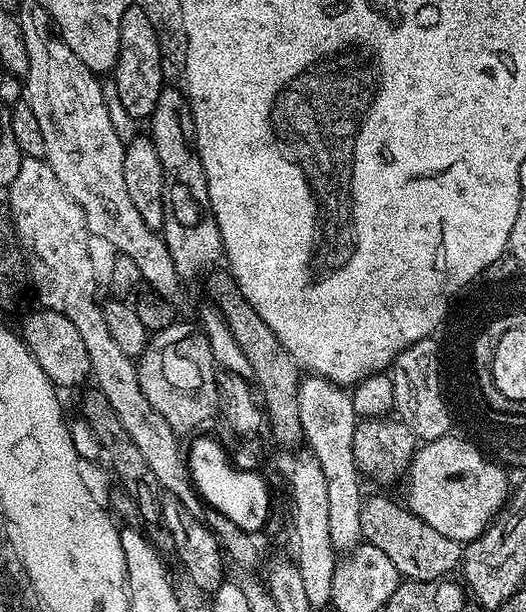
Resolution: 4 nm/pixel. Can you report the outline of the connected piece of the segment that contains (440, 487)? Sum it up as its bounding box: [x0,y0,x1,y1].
[406,437,510,544]

